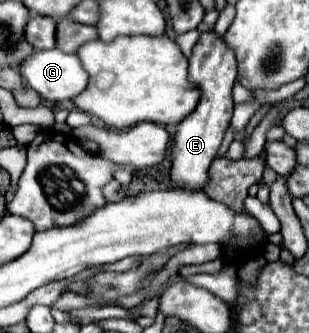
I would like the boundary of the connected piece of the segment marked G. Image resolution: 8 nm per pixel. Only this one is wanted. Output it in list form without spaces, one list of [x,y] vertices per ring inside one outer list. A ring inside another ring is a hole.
[[[58,48],[52,50],[36,50],[24,64],[20,64],[20,74],[26,80],[28,88],[36,90],[44,100],[50,102],[60,102],[60,100],[70,100],[76,94],[80,94],[86,84],[88,84],[88,74],[84,72],[80,60],[76,54],[64,54]]]

